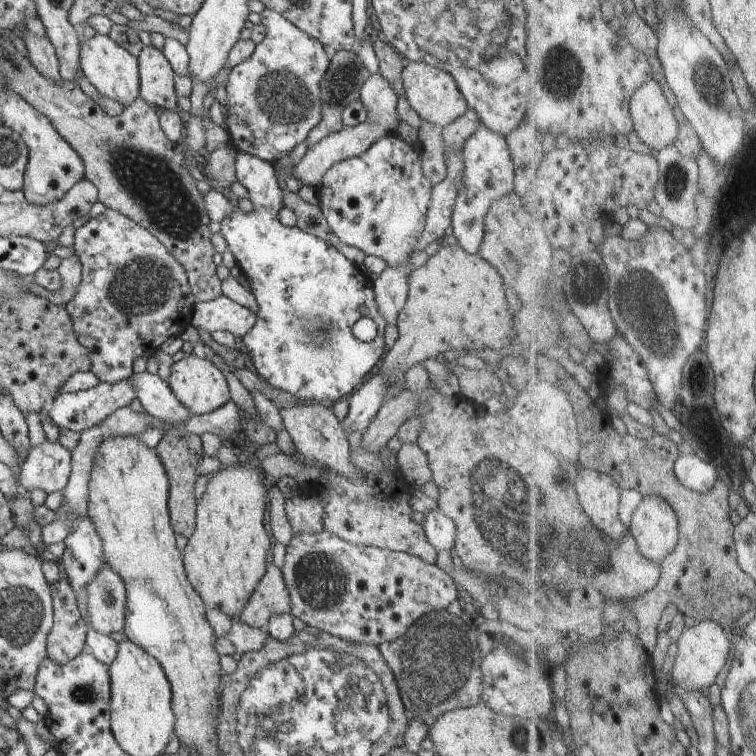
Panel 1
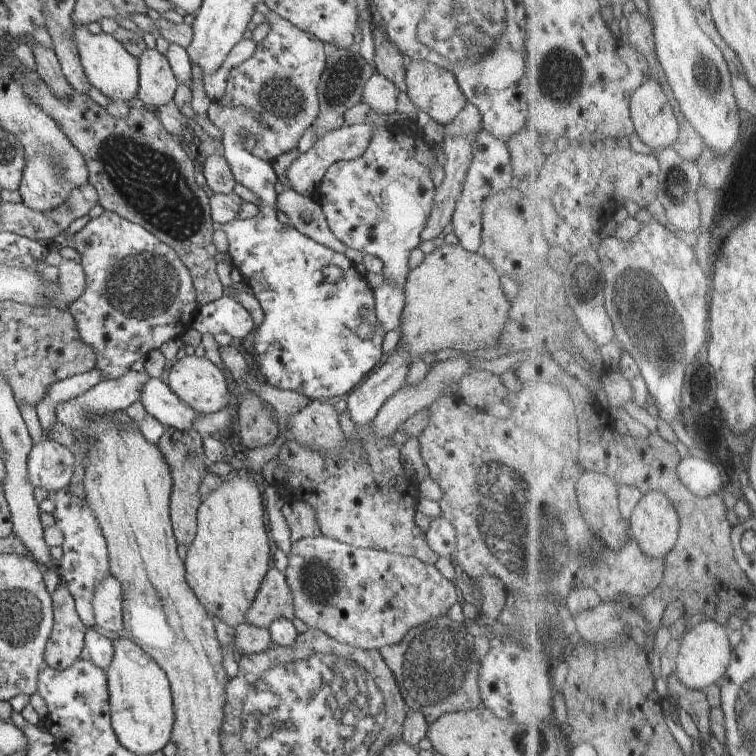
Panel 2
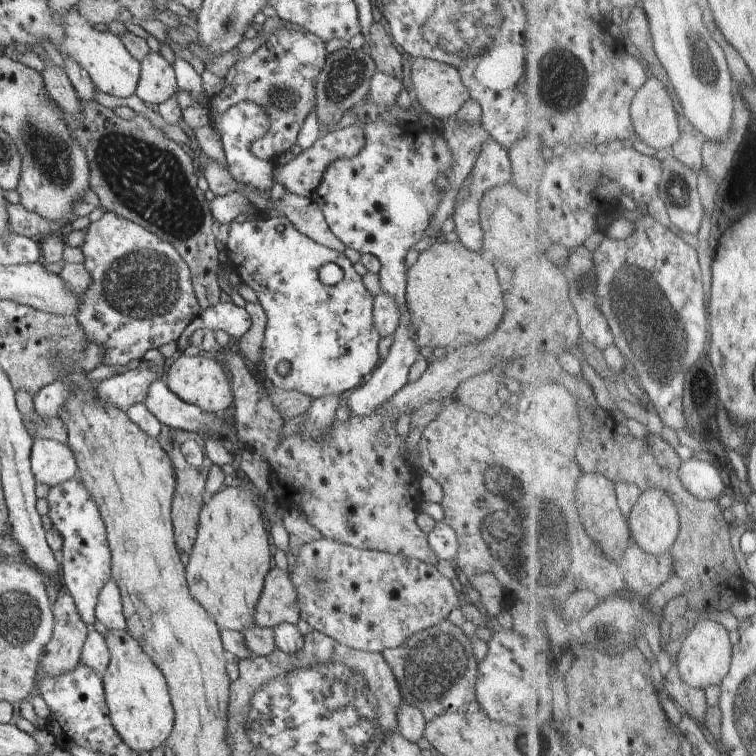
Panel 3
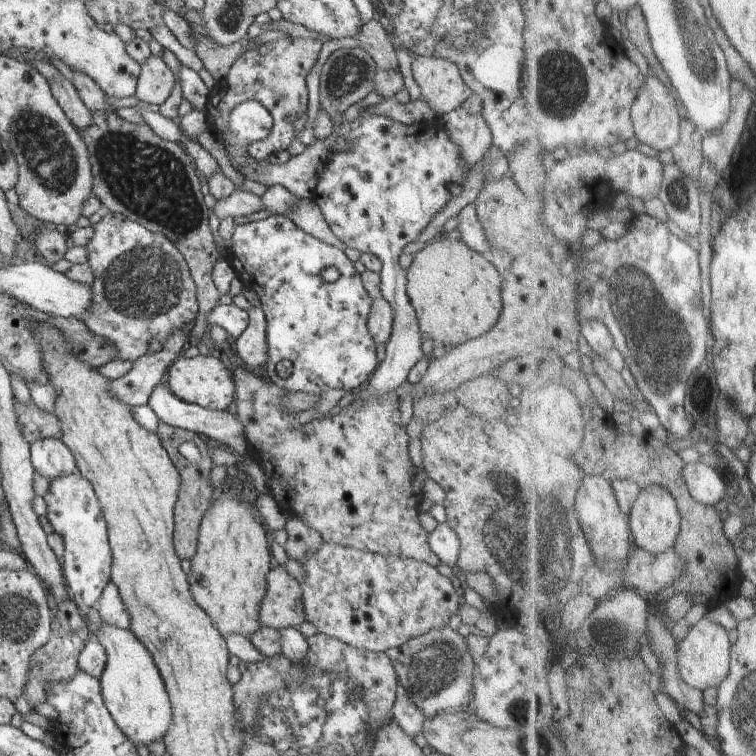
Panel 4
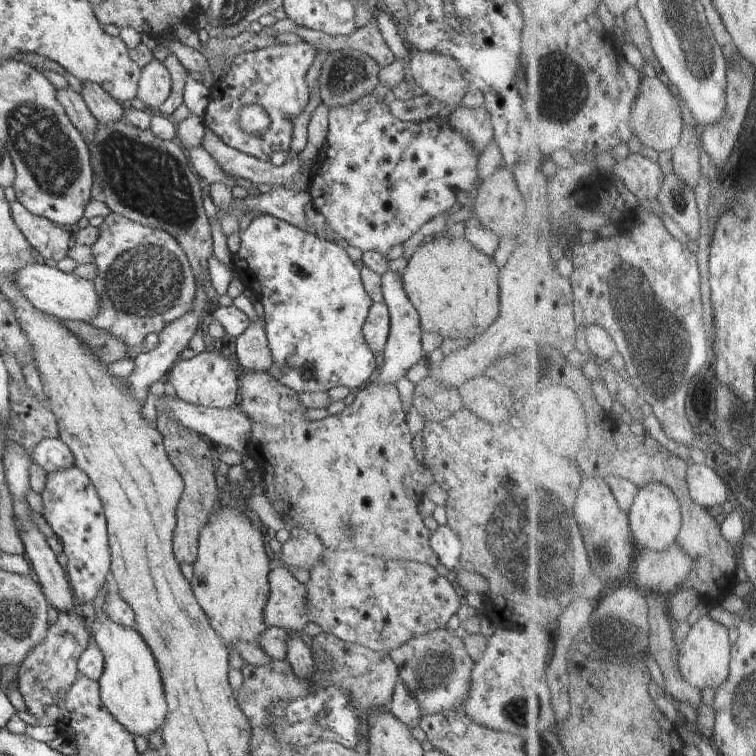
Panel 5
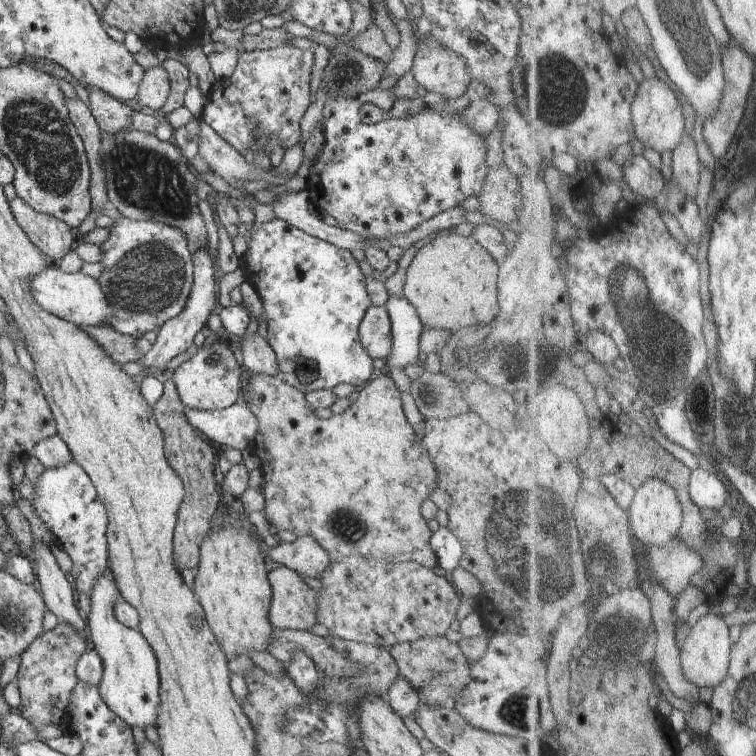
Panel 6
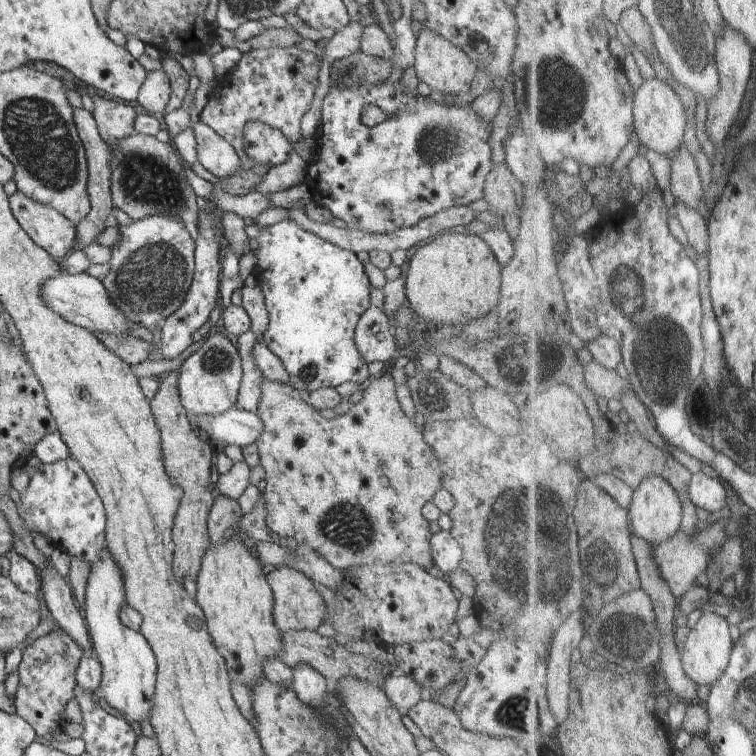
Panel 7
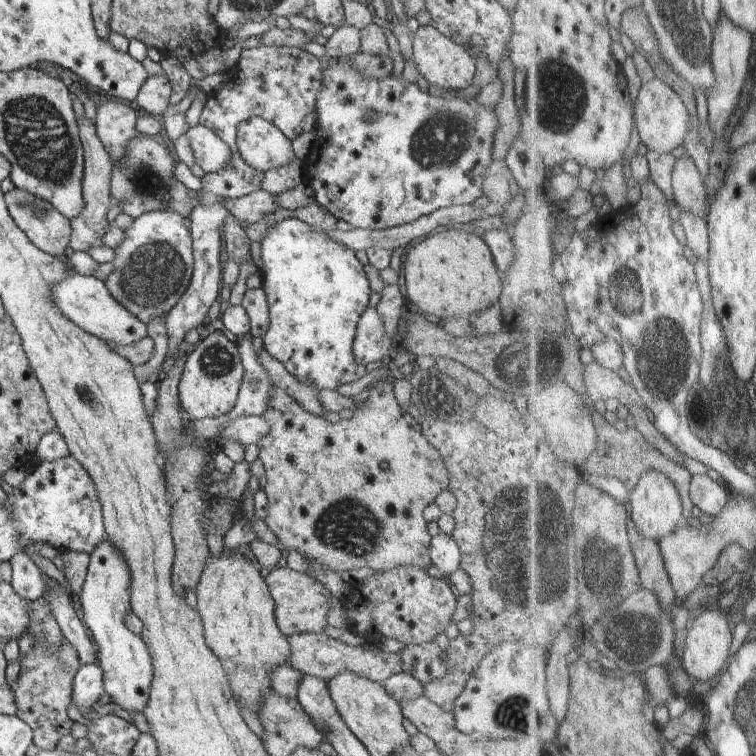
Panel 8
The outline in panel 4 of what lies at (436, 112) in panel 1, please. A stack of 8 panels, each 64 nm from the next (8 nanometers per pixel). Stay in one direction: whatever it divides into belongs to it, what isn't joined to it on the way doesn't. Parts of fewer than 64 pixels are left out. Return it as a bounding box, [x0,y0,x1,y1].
[411,55,470,112]

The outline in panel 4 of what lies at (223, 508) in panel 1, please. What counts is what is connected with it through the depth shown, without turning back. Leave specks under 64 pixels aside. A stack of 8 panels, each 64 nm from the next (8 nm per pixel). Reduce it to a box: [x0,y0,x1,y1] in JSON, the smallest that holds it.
[187,492,270,638]

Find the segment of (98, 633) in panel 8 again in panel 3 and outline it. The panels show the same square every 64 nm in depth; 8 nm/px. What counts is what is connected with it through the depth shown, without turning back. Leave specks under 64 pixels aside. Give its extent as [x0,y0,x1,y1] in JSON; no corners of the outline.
[102,629,174,753]

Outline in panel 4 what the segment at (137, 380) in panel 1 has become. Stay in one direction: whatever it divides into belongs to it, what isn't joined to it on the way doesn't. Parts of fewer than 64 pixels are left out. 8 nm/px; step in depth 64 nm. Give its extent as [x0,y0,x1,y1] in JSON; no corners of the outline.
[147,383,250,459]

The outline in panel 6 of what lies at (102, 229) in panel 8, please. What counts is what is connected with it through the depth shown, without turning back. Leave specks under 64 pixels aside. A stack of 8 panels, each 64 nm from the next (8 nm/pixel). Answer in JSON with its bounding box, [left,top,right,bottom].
[66,98,111,242]

